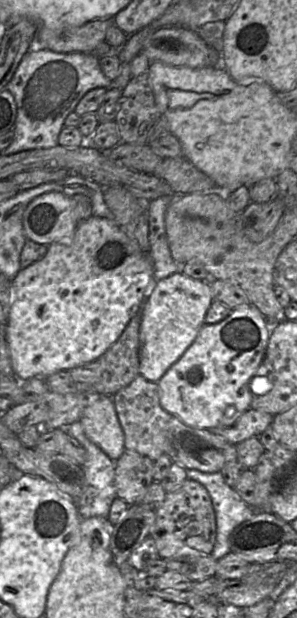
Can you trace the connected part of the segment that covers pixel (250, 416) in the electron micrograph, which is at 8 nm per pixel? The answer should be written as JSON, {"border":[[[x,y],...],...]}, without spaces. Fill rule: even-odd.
{"border":[[[249,408],[229,427],[209,430],[237,445],[248,438],[258,437],[271,425],[273,419],[274,415],[270,413]]]}

